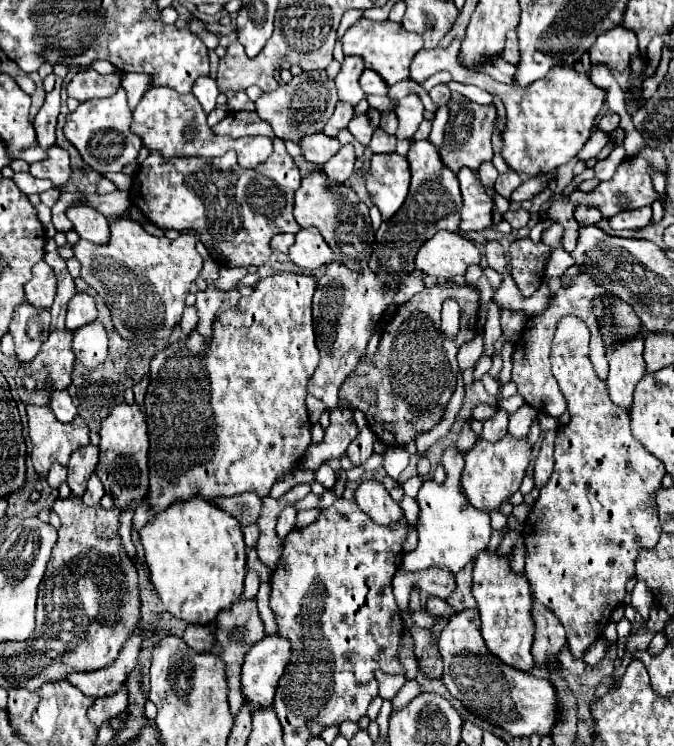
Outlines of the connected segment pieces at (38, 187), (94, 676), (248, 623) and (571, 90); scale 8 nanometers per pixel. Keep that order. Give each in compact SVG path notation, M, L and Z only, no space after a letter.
M26 172L26 174L14 174L12 180L16 182L16 186L18 186L24 194L42 194L42 192L46 192L46 190L52 188L52 182L34 178L30 172Z
M136 630L134 636L124 644L120 656L112 666L106 666L104 670L94 670L88 674L86 672L68 674L68 682L90 698L114 694L124 684L126 674L136 666L138 652L140 652L140 636Z
M256 598L252 600L240 600L236 602L232 608L222 610L216 618L218 622L218 630L216 630L216 644L212 648L212 654L216 654L218 658L222 658L226 662L226 674L228 674L228 702L230 702L230 710L236 716L236 710L246 704L244 698L244 690L240 686L240 666L244 662L244 654L252 648L252 644L256 644L258 640L262 640L266 636L264 632L264 622L260 618L258 612L258 602Z
M454 40L448 48L420 50L418 56L412 60L410 78L420 83L439 71L448 71L453 81L474 85L497 94L504 102L508 114L508 124L502 134L502 158L512 170L530 176L536 176L540 172L552 172L582 150L582 146L592 134L594 118L604 104L608 92L606 88L596 86L586 72L576 72L572 66L554 66L546 78L532 82L524 90L512 88L486 73L471 72L458 66L458 50L458 40Z

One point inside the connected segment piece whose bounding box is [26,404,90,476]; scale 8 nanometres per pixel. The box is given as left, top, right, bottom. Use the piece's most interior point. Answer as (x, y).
(52, 441)

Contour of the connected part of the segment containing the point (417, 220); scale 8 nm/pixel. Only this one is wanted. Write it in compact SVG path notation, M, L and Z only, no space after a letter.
M412 140L406 158L412 170L408 198L390 220L384 220L380 224L370 258L370 268L384 284L398 284L400 276L414 270L414 256L422 242L432 238L438 230L456 232L460 224L462 196L458 188L458 178L452 170L448 170L448 166L444 166L444 162L440 162L438 148L430 140Z

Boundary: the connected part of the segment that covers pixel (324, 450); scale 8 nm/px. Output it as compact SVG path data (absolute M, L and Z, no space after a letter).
M348 408L330 410L330 426L326 428L326 436L322 444L308 446L300 464L308 470L316 470L322 462L330 458L342 458L356 434L358 434L358 428Z

